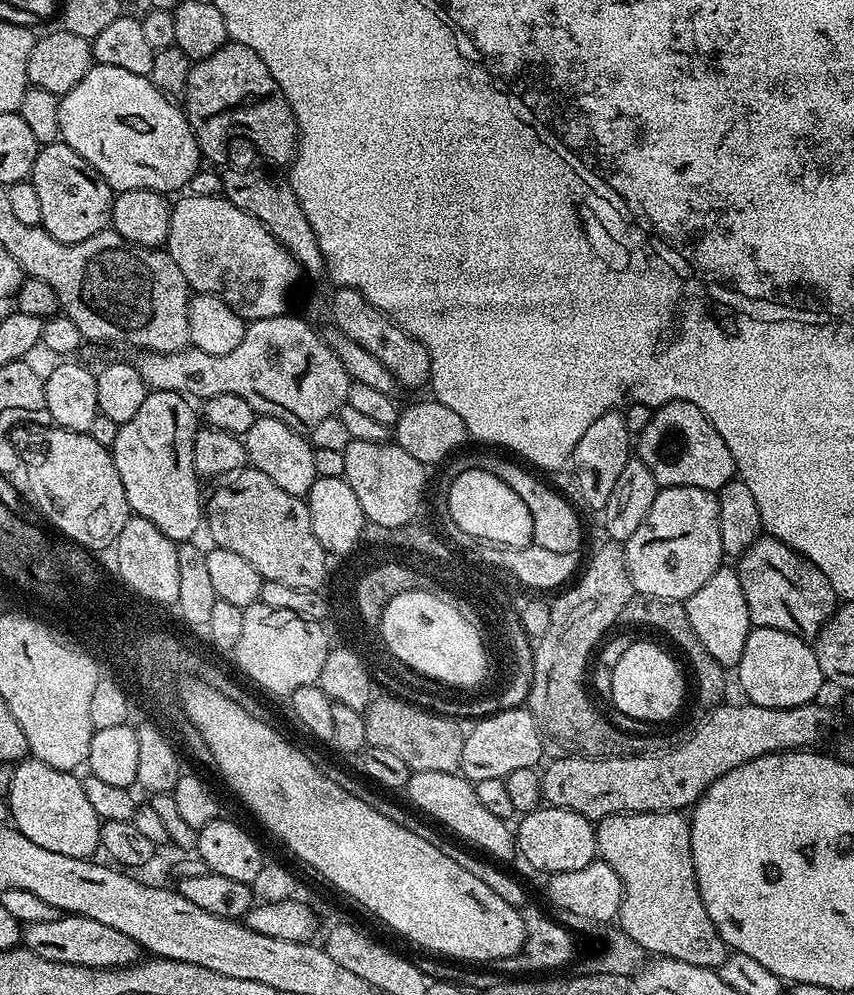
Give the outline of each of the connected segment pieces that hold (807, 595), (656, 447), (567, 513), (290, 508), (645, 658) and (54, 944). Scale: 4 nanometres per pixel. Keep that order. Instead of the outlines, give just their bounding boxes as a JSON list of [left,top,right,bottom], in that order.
[[734,534,838,638],[634,400,738,493],[446,452,584,554],[206,466,330,589],[610,640,684,724],[22,914,142,968]]

